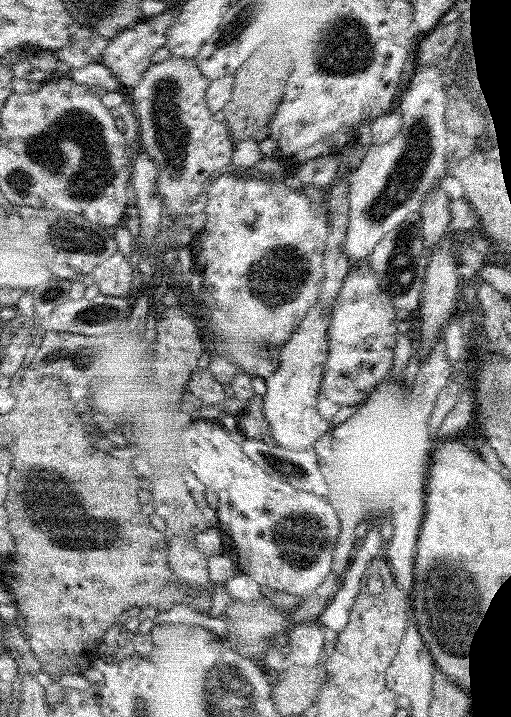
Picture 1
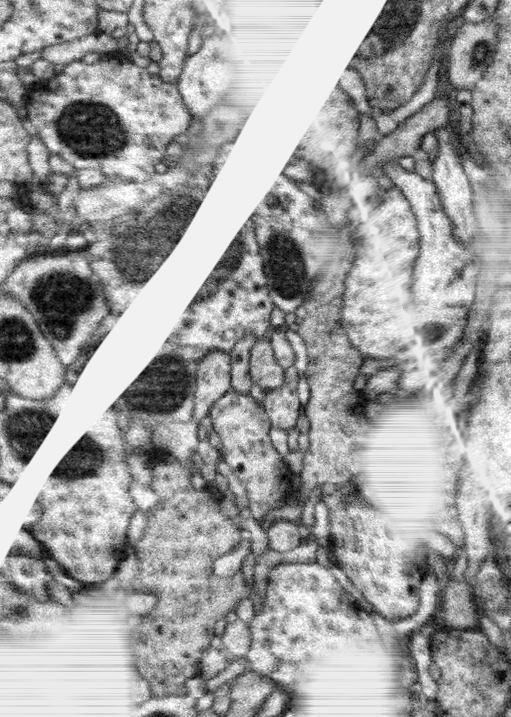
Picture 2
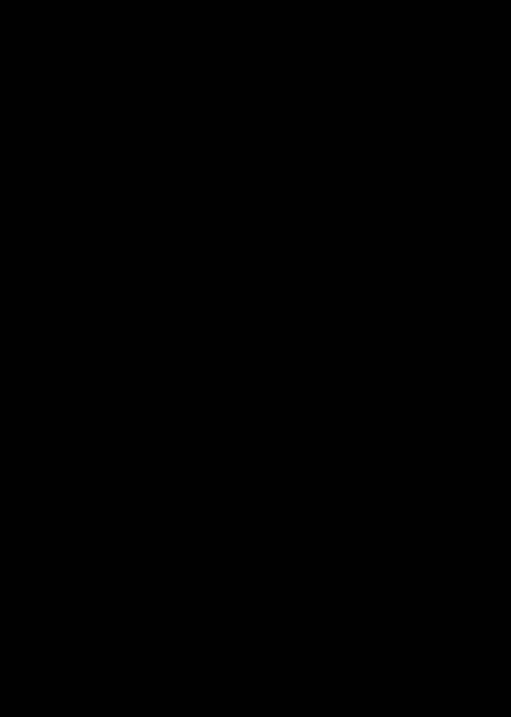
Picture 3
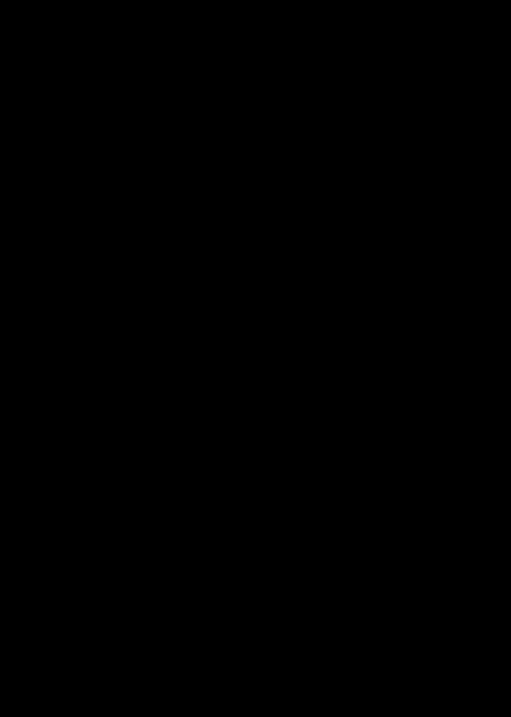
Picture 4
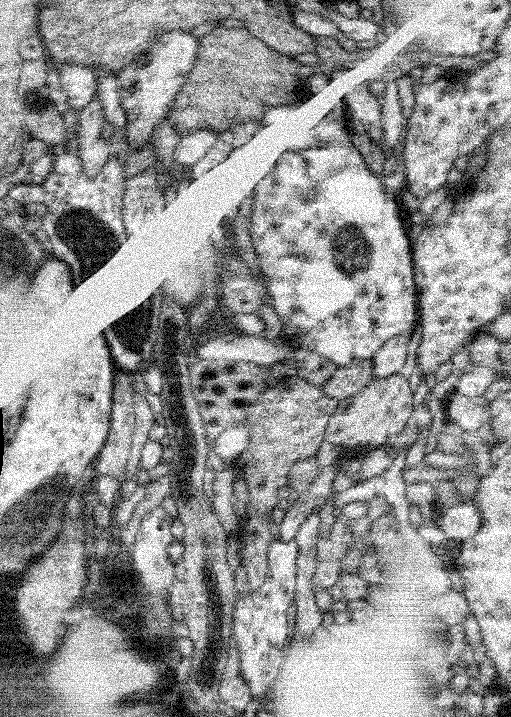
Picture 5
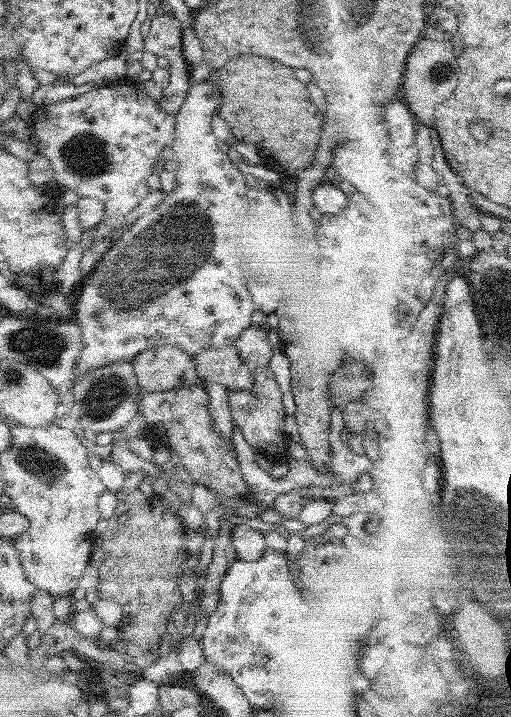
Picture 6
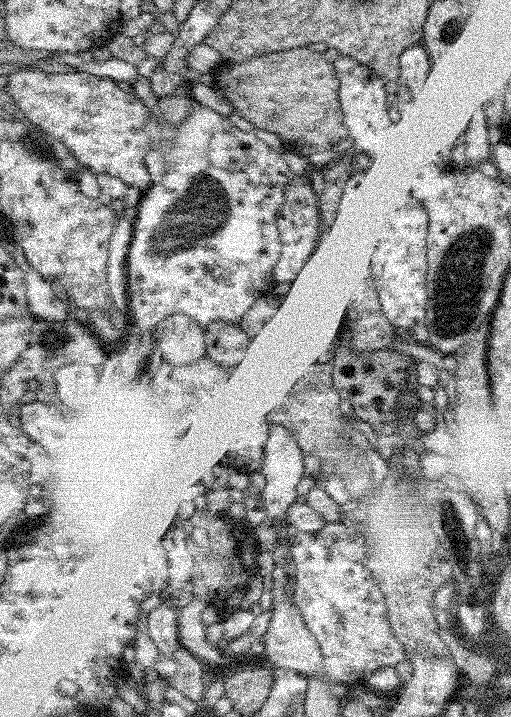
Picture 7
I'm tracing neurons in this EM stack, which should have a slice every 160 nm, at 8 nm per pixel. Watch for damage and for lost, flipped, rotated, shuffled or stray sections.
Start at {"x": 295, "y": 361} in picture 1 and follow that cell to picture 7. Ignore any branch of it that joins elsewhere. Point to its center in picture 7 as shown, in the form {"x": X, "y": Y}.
{"x": 471, "y": 244}

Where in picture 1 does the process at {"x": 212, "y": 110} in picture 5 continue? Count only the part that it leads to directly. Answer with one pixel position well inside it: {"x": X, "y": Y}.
{"x": 265, "y": 74}

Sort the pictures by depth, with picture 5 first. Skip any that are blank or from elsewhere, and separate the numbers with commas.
5, 7, 6, 2, 1

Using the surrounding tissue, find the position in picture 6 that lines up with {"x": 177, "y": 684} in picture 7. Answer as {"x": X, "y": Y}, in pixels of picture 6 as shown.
{"x": 77, "y": 679}

